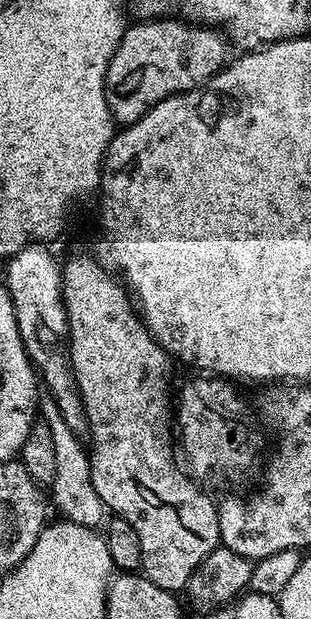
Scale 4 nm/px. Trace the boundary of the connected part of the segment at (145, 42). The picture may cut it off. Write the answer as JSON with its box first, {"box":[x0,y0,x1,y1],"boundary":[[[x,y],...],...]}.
{"box":[108,17,229,125],"boundary":[[[148,17],[140,22],[144,23],[133,22],[125,30],[124,37],[108,66],[108,104],[113,120],[120,125],[138,121],[166,97],[181,95],[183,91],[192,91],[195,87],[200,87],[213,79],[229,58],[229,44],[225,36],[211,25],[185,21],[180,17]]]}

